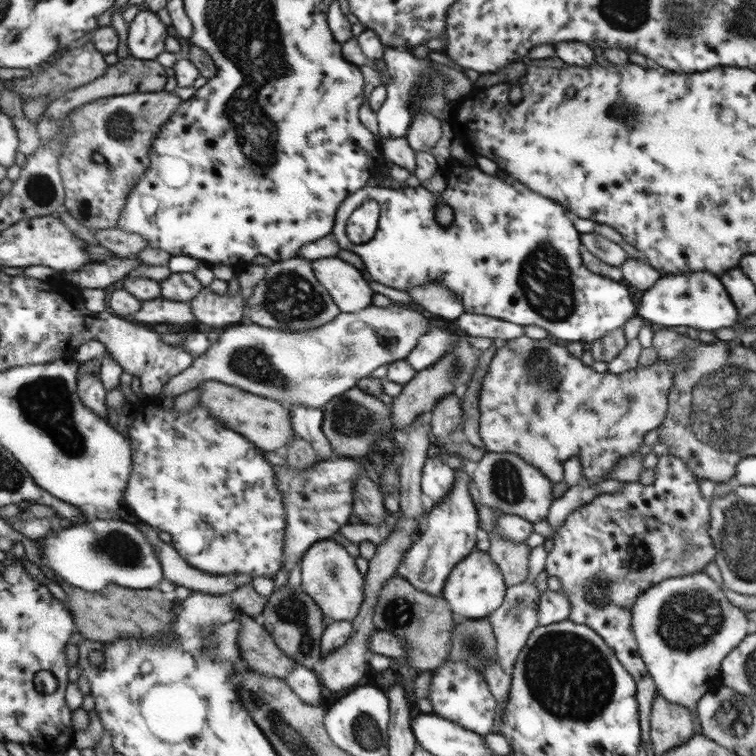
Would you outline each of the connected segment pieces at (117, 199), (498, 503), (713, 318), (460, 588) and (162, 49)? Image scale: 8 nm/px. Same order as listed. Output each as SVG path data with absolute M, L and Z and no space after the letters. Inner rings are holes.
M165 90L114 95L82 105L69 114L73 120L73 133L69 134L61 167L67 190L66 208L96 236L101 230L119 226L129 204L129 196L152 166L154 141L182 101L174 92Z
M487 453L477 462L472 474L478 504L500 509L503 513L516 515L531 523L541 521L549 513L553 504L554 483L538 470L514 453Z
M705 270L662 275L644 291L638 310L638 316L642 319L646 318L666 328L687 326L692 330L692 334L696 330L715 332L719 328L730 328L740 318L736 304L721 281L721 277Z
M474 551L470 553L460 565L457 565L451 573L451 577L445 582L445 600L451 605L454 616L460 615L468 619L484 618L493 610L500 608L502 600L507 593L502 574L498 565L486 551Z
M141 10L130 24L128 46L130 54L142 60L157 60L166 52L168 26L153 11Z

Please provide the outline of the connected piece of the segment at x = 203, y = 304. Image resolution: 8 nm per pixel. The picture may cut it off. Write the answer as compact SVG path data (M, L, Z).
M203 287L192 300L189 300L192 314L200 323L214 326L230 326L240 324L246 315L247 304L241 295L241 291L235 296L221 295L210 291L209 287Z

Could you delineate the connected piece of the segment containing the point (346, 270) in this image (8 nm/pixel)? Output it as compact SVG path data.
M331 256L312 260L311 265L316 278L342 313L359 312L373 304L375 290L353 263Z

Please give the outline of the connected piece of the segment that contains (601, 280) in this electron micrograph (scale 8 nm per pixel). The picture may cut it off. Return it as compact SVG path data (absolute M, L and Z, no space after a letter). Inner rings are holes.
M472 156L473 159L468 160L466 164L456 164L461 167L461 170L464 171L464 174L461 176L459 175L459 171L455 171L450 173L450 176L448 176L447 180L447 187L444 192L441 192L438 194L438 197L436 195L427 196L424 194L423 189L417 188L417 187L408 187L403 185L403 187L399 189L392 189L391 187L380 187L378 184L376 186L368 186L366 185L364 188L361 188L360 190L357 190L354 194L352 194L343 204L340 206L340 209L337 213L337 226L333 229L334 236L336 237L336 240L340 243L340 246L342 249L351 250L352 252L355 252L362 258L365 264L365 270L370 273L370 276L372 278L372 281L379 282L380 284L383 284L384 286L389 286L390 288L396 288L396 290L404 290L404 292L407 292L407 290L411 290L413 286L420 286L421 284L427 284L427 282L435 282L435 284L442 284L442 286L445 286L448 290L451 290L456 296L459 297L459 299L462 301L463 307L464 307L464 313L468 314L484 314L486 316L494 316L494 318L500 318L500 320L506 320L506 322L514 322L514 324L520 324L520 326L528 326L528 324L534 324L534 326L540 326L540 328L543 328L548 332L550 338L554 338L554 340L564 340L565 343L566 340L568 342L581 342L581 343L592 343L594 341L598 341L600 338L604 338L607 336L607 334L614 333L615 330L620 328L620 326L624 326L624 322L628 322L630 318L634 318L636 316L636 306L634 306L634 300L630 298L630 292L628 292L628 288L624 288L624 284L620 284L618 281L614 281L611 278L608 278L604 275L594 274L593 271L591 271L585 264L584 258L582 258L582 246L584 245L583 242L580 242L580 232L574 228L574 224L572 224L572 220L566 216L566 207L562 206L558 201L555 201L554 199L551 199L550 197L545 197L544 195L538 194L536 191L532 190L530 187L527 187L524 183L518 182L517 178L514 178L514 175L508 175L504 178L498 177L497 174L495 175L489 175L484 173L481 169L479 169L477 164L474 164L475 158ZM365 200L376 200L376 202L380 205L381 213L379 216L379 223L374 235L374 238L371 238L368 240L368 242L365 242L364 244L358 245L358 244L352 244L350 242L350 239L347 237L346 232L346 225L348 217L358 208ZM439 200L443 200L452 208L453 210L453 219L451 224L449 225L440 225L440 223L437 223L435 221L434 217L434 209L435 205Z

